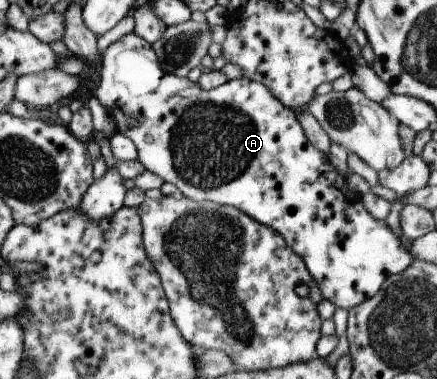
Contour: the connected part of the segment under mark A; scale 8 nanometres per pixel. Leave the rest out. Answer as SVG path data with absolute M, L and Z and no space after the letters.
M134 32L120 37L118 41L114 41L108 45L106 51L101 57L97 79L94 82L96 86L95 98L108 108L114 123L116 131L129 137L136 146L140 163L145 169L151 171L161 177L164 182L174 183L179 194L193 199L194 201L212 201L218 205L230 206L246 213L262 225L271 227L276 233L284 238L288 247L294 249L294 253L303 257L304 265L310 275L314 277L314 281L318 284L318 289L324 299L331 301L337 308L350 310L357 305L364 303L370 299L372 295L376 295L380 291L380 286L386 281L387 277L396 275L406 271L413 257L404 247L399 237L392 233L392 229L385 220L374 219L363 204L356 200L355 196L348 189L347 175L340 175L334 169L329 159L329 153L320 153L316 147L310 145L296 113L292 109L288 109L286 105L282 105L270 90L262 83L250 81L248 77L240 77L228 80L226 83L219 85L216 89L210 91L202 89L198 83L191 81L188 77L174 76L172 73L166 73L158 61L157 55L152 49L152 45L148 45L148 41L144 41L142 37Z

